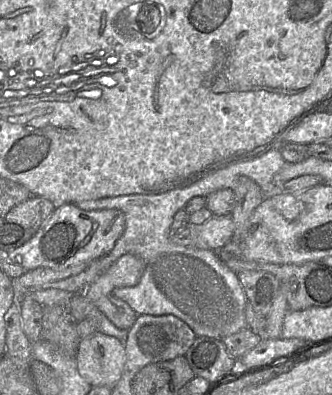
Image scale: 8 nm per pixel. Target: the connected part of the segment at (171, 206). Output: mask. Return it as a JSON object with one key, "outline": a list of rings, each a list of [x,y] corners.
{"outline":[[[210,173],[196,181],[160,194],[131,194],[109,198],[99,198],[75,203],[83,210],[117,209],[125,215],[125,229],[115,243],[113,249],[106,255],[98,258],[102,263],[102,274],[121,256],[132,254],[144,262],[143,275],[135,286],[115,288],[112,295],[126,302],[137,315],[174,315],[187,323],[197,336],[224,339],[243,329],[248,328],[245,310],[247,297],[239,280],[239,275],[230,269],[213,250],[199,249],[194,246],[182,246],[171,241],[171,225],[176,213],[183,209],[189,200],[196,196],[207,197],[209,191],[204,189],[204,182],[198,182]]]}

